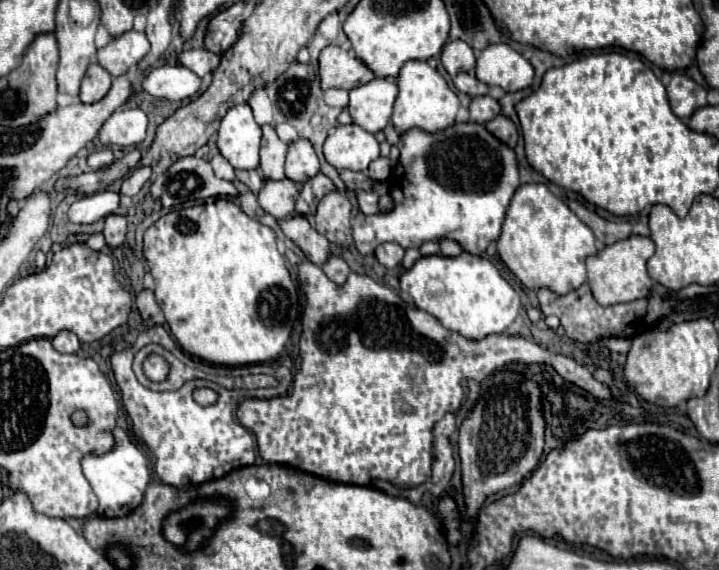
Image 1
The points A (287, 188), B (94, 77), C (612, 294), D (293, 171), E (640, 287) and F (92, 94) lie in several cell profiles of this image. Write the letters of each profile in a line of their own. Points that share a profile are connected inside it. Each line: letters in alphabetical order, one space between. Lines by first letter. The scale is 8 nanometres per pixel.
A
B F
C E
D

